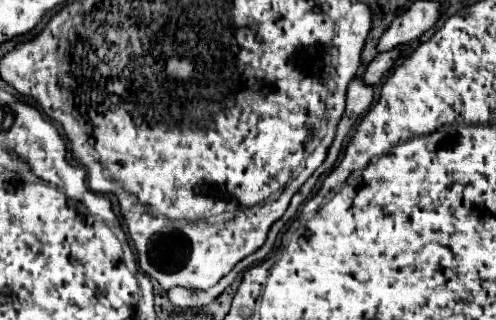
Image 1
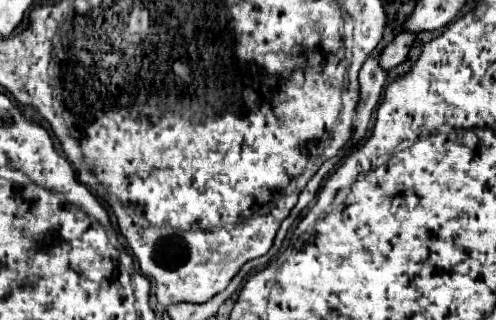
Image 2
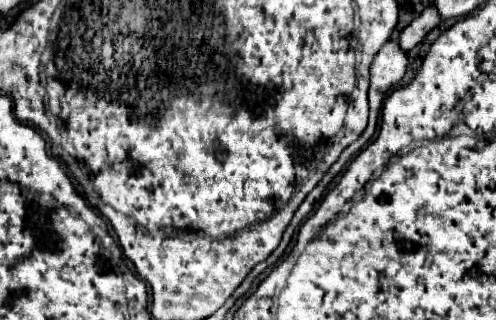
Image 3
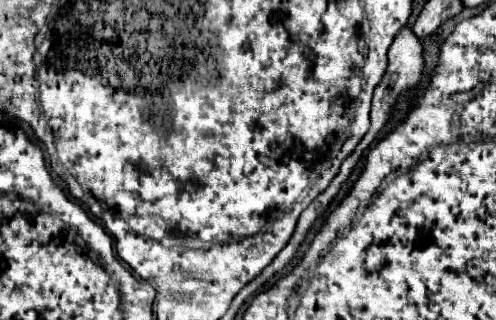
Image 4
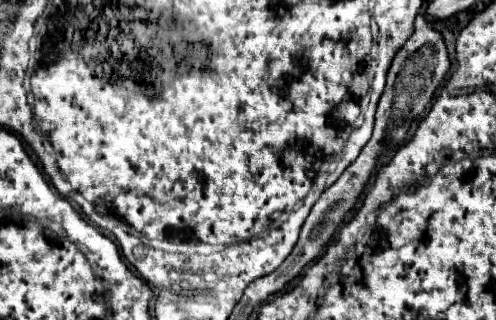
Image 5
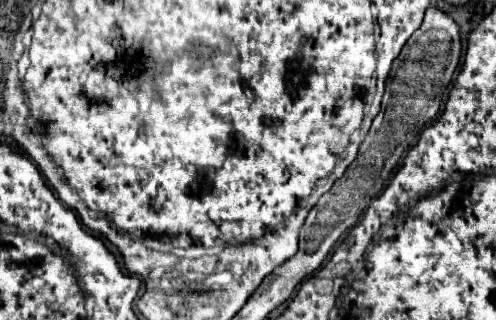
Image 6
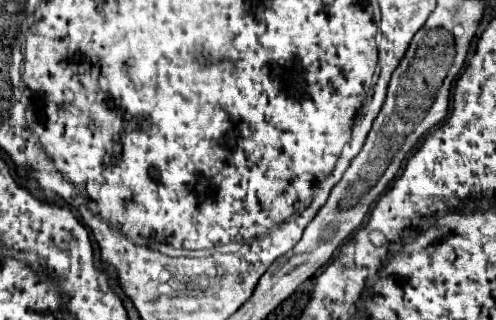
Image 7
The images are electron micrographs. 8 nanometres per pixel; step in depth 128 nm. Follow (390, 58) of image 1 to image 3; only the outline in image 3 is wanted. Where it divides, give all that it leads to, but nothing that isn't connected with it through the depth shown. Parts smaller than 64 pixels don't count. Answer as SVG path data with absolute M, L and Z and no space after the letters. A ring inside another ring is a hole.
M426 8L418 18L414 18L404 30L402 30L402 34L400 34L400 38L398 38L398 46L404 50L404 52L408 52L410 48L414 48L434 26L438 26L440 24L440 16L438 16L438 12L436 12L436 8Z

